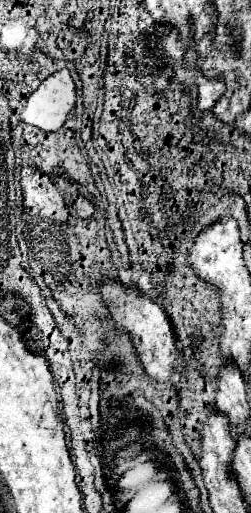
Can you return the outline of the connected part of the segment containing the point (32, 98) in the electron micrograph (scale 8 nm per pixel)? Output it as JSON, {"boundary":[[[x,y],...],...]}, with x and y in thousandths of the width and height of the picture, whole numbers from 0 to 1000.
{"boundary":[[[243,135],[116,185],[76,236],[131,244],[163,255],[235,255],[267,232],[267,220],[299,209],[299,162],[275,135]]]}

